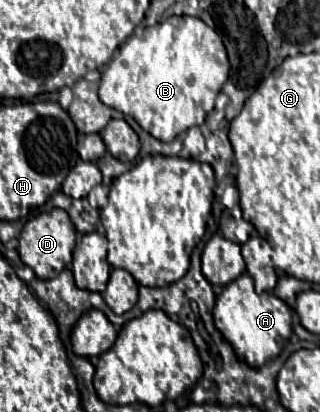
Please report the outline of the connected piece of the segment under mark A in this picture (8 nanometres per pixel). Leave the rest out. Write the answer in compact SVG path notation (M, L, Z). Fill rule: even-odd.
M247 273L225 285L223 293L217 297L213 317L217 329L233 345L235 353L243 357L251 367L265 365L269 359L277 357L293 333L291 309L273 293L257 295L253 289L253 279Z

